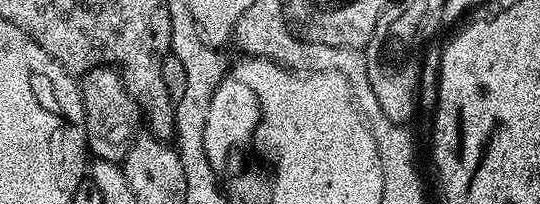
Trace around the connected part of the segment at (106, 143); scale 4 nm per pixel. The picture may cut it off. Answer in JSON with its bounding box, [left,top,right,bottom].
[79,67,141,164]

